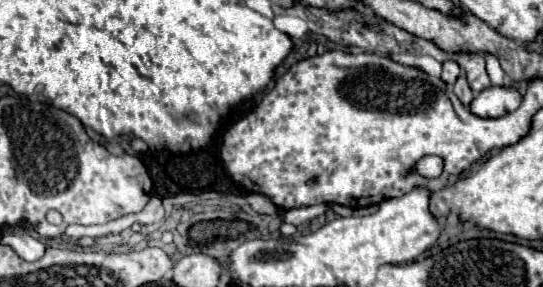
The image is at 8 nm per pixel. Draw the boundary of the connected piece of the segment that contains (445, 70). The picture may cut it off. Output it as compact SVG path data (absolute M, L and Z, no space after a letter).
M448 60L448 62L442 64L442 80L446 84L454 84L456 78L458 78L458 74L460 74L460 66L454 60Z

